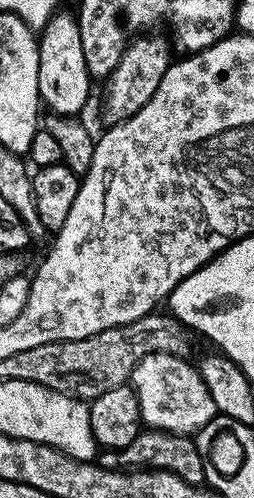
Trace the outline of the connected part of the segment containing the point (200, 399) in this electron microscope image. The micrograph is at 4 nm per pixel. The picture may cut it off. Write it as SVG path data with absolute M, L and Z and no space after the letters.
M169 352L150 354L138 362L132 371L130 383L138 398L141 421L149 429L195 434L218 415L214 398L210 398L210 390L206 390L206 382L200 376L199 367L195 363L191 364L184 356L175 356Z

